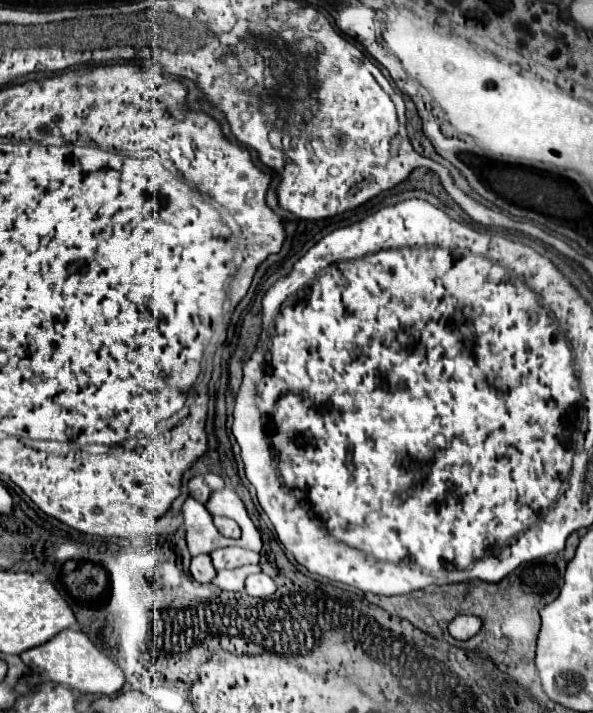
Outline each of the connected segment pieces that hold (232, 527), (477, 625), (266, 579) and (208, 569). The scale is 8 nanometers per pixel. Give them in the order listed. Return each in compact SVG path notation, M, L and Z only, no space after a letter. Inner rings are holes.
M215 517L213 521L215 521L215 527L217 527L225 537L239 539L241 529L239 529L239 525L237 525L233 519L227 519L227 517Z
M459 615L449 623L449 635L457 641L467 641L473 635L477 635L481 629L481 619L479 617L471 617L471 615Z
M255 573L255 575L247 577L245 591L247 591L251 597L261 597L261 599L265 599L265 597L269 597L269 595L273 595L273 593L277 591L277 585L275 585L275 581L273 581L269 575L265 575L265 573Z
M199 555L199 557L193 557L191 561L191 575L199 581L199 583L211 583L217 575L213 563L211 563L211 557L209 555Z

